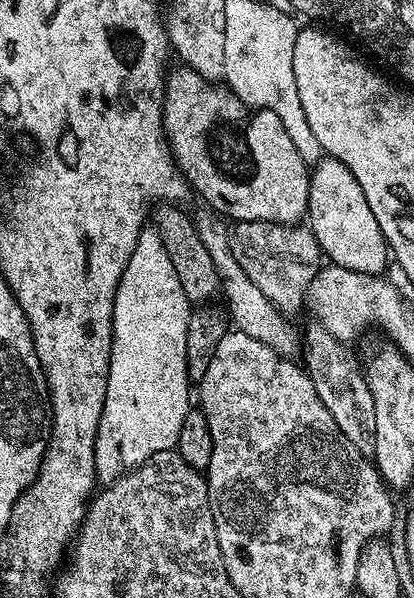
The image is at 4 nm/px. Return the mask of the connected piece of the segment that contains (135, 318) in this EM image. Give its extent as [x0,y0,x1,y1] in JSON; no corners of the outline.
[95,225,191,485]

